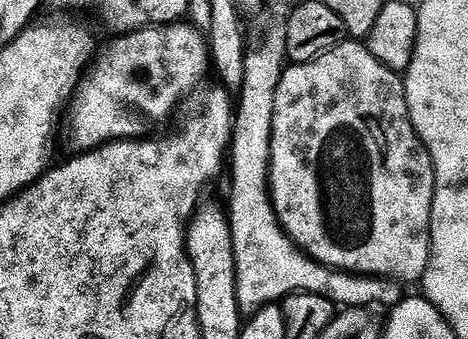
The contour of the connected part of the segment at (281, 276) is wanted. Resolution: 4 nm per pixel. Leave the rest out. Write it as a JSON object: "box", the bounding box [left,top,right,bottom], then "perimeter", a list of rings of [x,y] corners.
{"box":[228,25,406,316],"perimeter":[[[282,25],[270,30],[262,43],[245,52],[243,86],[233,116],[232,143],[228,164],[232,169],[228,202],[232,250],[235,253],[236,294],[243,316],[283,300],[291,293],[324,296],[343,308],[386,306],[396,308],[406,296],[403,284],[385,277],[347,273],[314,261],[288,236],[281,225],[271,197],[272,125],[277,84],[286,67],[286,31]]]}

